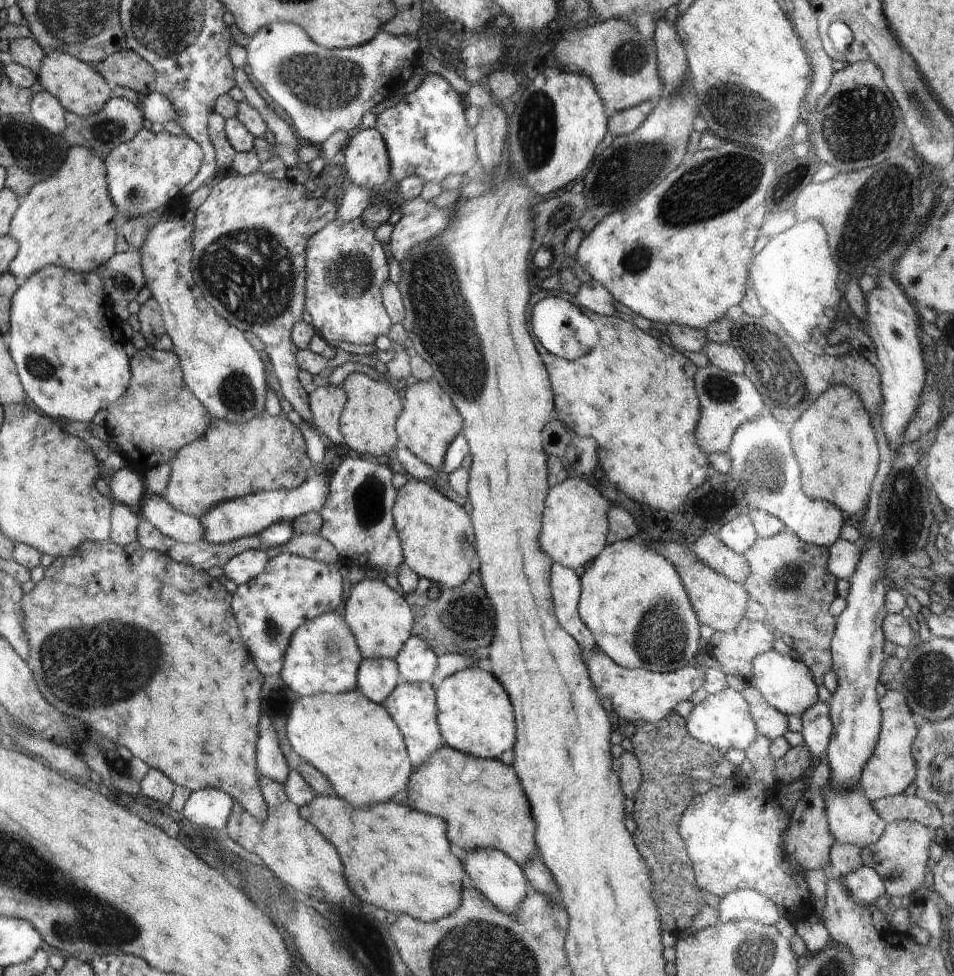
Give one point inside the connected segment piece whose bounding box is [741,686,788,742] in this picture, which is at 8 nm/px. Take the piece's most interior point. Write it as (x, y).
(770, 723)

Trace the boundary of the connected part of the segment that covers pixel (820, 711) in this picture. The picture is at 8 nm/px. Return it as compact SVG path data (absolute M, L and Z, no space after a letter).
M818 701L800 718L803 725L803 745L808 750L810 758L817 762L825 757L833 732L828 704Z

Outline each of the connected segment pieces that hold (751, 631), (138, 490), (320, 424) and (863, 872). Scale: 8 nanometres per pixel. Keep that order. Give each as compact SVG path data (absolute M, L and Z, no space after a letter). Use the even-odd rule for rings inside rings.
M746 617L736 624L736 628L730 632L716 631L706 644L705 649L712 658L720 664L720 672L724 675L740 676L740 678L751 681L753 679L753 662L756 656L770 652L773 649L775 634L764 622L749 620Z
M125 467L118 472L111 472L107 481L113 500L135 511L139 509L146 491L144 477L140 472Z
M326 381L310 395L310 408L314 414L312 424L315 430L317 433L322 432L336 446L342 445L339 421L346 402L347 397L341 386L332 386Z
M864 865L848 874L842 882L847 892L864 906L873 905L879 897L885 895L882 878L872 868Z

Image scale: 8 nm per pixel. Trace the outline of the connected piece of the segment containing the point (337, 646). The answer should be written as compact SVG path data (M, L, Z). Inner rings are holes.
M328 612L325 616L308 620L300 627L300 632L296 632L296 640L292 640L292 648L288 648L288 664L283 664L284 672L280 672L279 676L297 697L343 694L358 688L359 668L363 660L346 618Z

